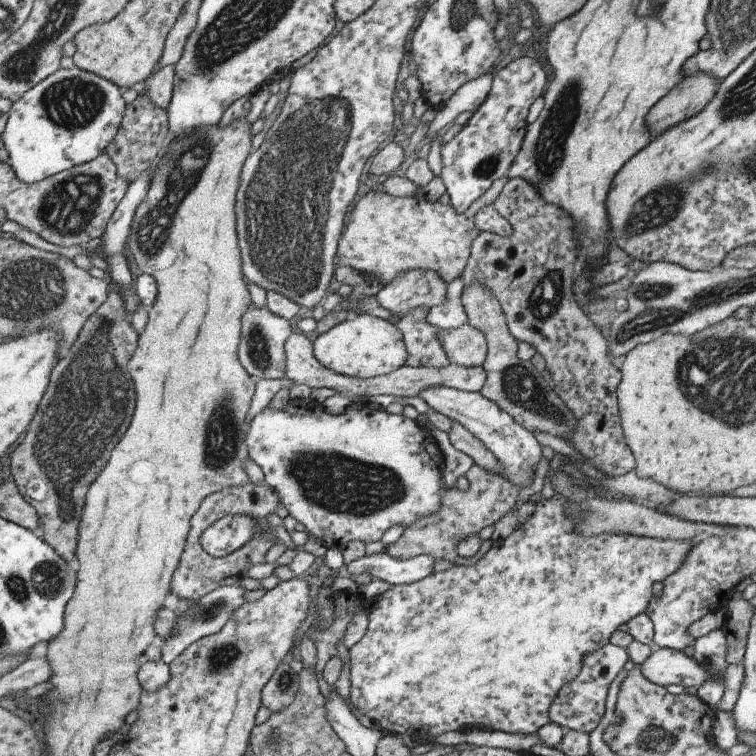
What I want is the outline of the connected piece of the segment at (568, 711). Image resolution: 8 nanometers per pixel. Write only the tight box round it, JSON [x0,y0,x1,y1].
[550,643,630,734]

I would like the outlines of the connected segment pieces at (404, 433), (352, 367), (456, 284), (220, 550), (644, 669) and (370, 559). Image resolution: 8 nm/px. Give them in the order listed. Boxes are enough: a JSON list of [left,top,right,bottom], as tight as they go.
[[245,398,447,551],[313,313,408,379],[425,277,467,330],[201,516,262,557],[639,648,708,689],[346,551,436,585]]

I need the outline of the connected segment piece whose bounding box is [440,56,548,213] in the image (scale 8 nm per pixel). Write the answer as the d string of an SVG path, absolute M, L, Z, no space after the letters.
M518 56L493 76L491 90L484 102L473 112L473 116L462 130L448 142L442 144L442 172L440 178L450 196L450 202L457 213L466 212L470 205L490 190L492 183L499 178L507 178L508 166L512 166L526 134L528 109L540 96L543 96L548 75L537 59Z

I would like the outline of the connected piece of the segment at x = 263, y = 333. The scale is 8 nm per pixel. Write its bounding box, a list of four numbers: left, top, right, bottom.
[240,304,292,380]

